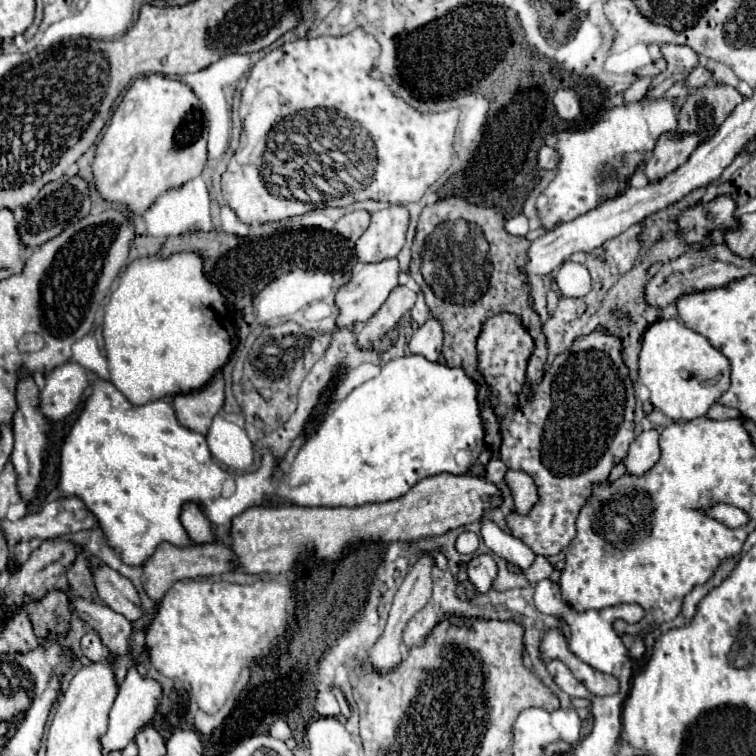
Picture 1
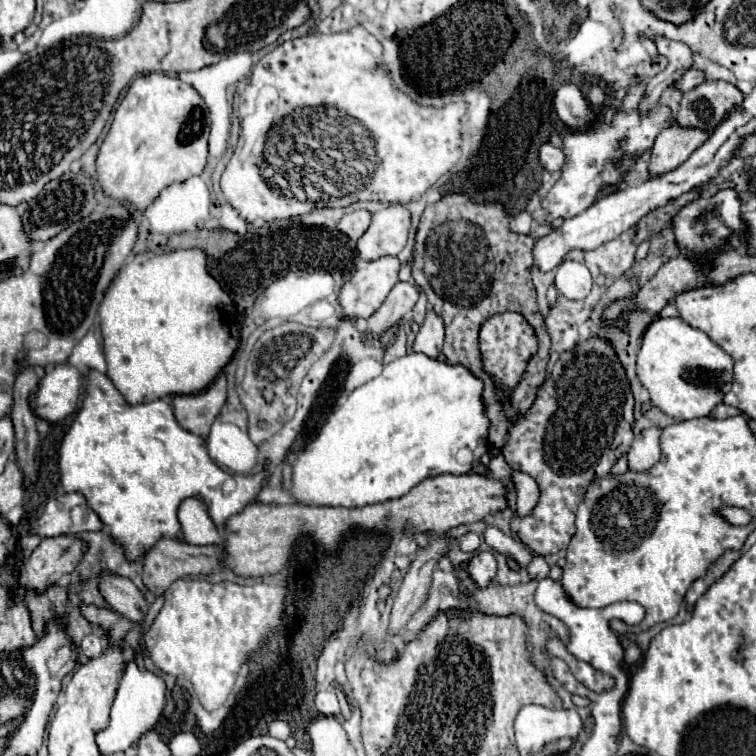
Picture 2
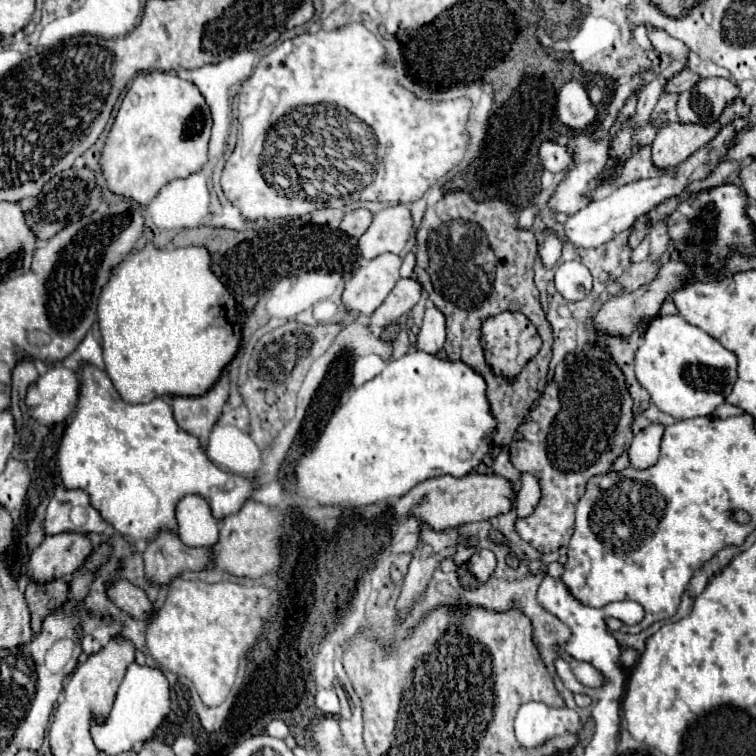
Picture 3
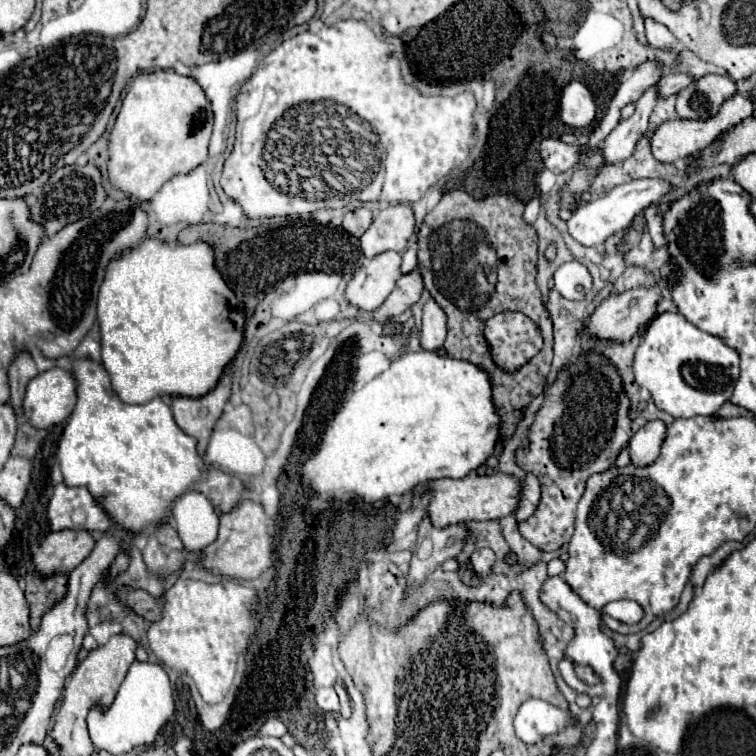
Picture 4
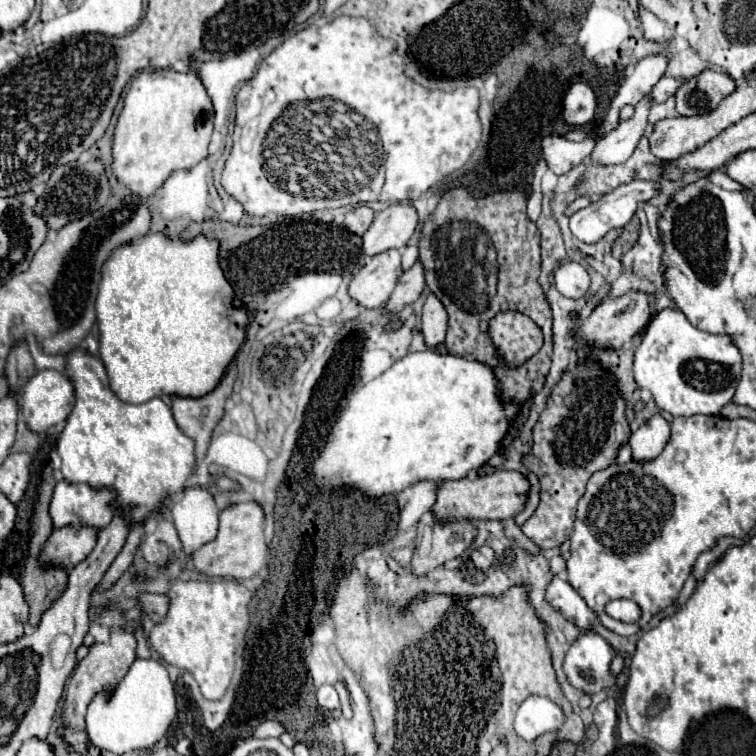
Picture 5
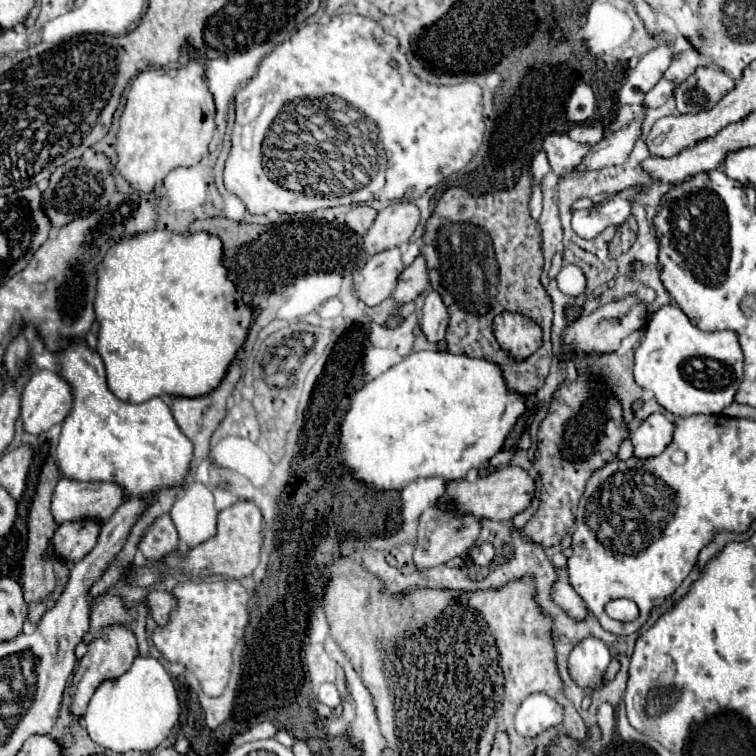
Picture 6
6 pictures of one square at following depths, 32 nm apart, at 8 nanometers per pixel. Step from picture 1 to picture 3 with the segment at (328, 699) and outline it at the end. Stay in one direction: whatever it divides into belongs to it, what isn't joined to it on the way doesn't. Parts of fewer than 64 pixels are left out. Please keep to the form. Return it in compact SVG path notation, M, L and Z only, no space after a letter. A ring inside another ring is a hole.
M322 688L316 694L316 706L324 712L324 714L338 714L340 712L340 704L338 704L338 696L334 692L334 688Z

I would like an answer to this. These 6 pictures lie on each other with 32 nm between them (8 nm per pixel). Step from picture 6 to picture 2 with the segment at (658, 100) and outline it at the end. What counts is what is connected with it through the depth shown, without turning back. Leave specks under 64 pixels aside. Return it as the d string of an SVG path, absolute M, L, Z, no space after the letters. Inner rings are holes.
M692 68L692 70L688 70L688 72L682 76L682 80L678 80L676 84L678 84L682 90L686 90L686 92L688 92L688 90L692 90L692 88L700 86L704 80L706 80L704 72L702 72L702 70Z

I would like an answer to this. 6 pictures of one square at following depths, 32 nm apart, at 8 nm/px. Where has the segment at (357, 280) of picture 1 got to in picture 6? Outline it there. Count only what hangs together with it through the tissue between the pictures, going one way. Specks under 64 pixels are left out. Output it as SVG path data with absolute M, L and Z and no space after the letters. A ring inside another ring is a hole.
M398 248L370 256L360 270L362 280L354 286L356 298L360 298L366 306L378 306L394 292L396 280L402 270L404 264Z

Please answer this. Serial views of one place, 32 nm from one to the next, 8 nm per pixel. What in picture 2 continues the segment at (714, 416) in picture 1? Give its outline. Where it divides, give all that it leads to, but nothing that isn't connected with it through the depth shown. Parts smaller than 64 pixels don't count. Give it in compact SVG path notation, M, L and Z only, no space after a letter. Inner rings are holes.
M718 404L718 406L710 412L712 418L730 418L730 416L738 416L738 414L740 414L738 408L732 408L732 406L726 406L726 404Z

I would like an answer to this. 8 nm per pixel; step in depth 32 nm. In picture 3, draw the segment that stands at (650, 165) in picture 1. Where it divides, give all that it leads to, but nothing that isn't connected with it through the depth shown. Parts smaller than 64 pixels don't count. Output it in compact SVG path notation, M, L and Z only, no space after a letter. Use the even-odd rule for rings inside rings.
M736 100L736 104L730 104L724 110L724 116L712 126L700 126L700 124L680 124L680 122L668 122L660 132L656 134L656 140L652 144L652 162L658 170L676 168L680 162L684 162L696 148L702 148L712 136L716 136L716 128L720 124L728 124L736 112L744 112L744 104Z

